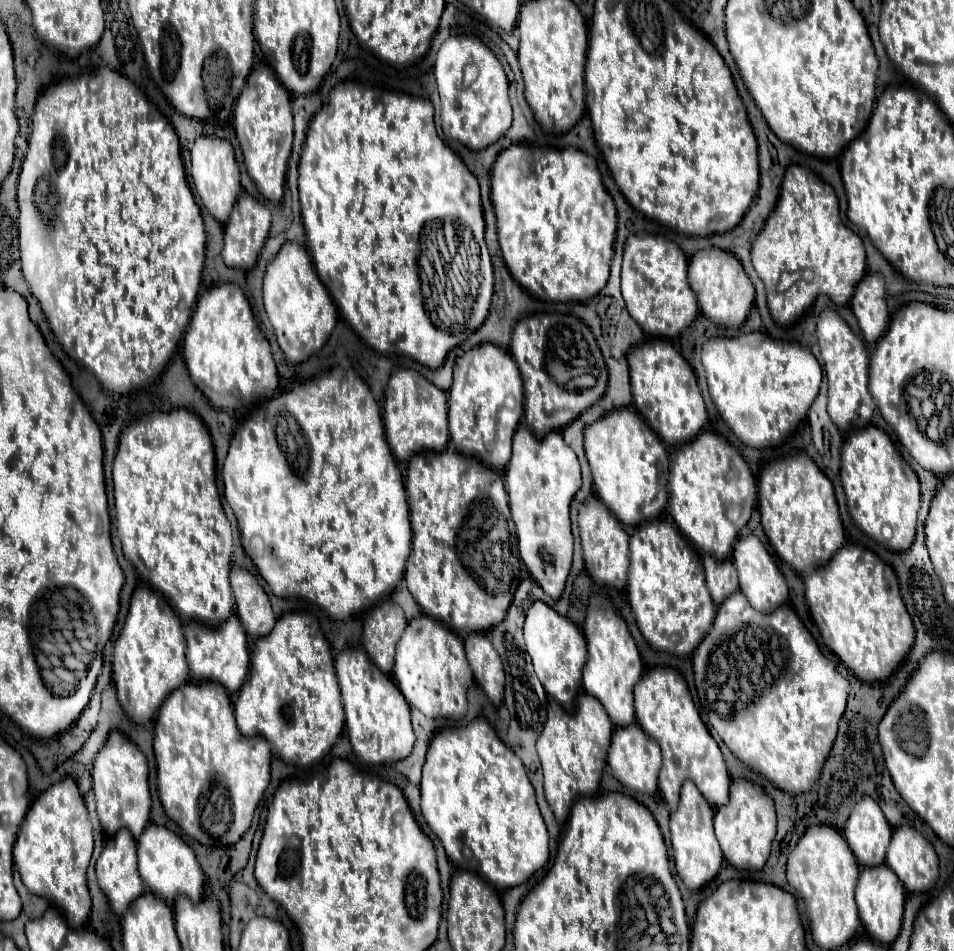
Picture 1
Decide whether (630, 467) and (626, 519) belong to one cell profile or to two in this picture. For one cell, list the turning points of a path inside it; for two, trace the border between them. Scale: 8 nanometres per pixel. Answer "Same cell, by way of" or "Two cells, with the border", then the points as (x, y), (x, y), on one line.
Same cell, by way of (633, 493)

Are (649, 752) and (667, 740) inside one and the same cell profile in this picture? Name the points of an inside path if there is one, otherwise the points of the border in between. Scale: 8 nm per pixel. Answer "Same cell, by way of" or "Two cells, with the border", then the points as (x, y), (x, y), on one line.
Two cells, with the border (635, 723), (638, 723), (638, 726), (651, 739), (655, 740), (655, 743), (658, 743), (661, 750), (663, 764), (658, 778), (658, 796)

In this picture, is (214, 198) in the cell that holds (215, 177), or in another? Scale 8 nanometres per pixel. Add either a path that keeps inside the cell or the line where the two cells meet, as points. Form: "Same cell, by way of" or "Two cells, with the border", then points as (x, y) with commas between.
Same cell, by way of (216, 189)

